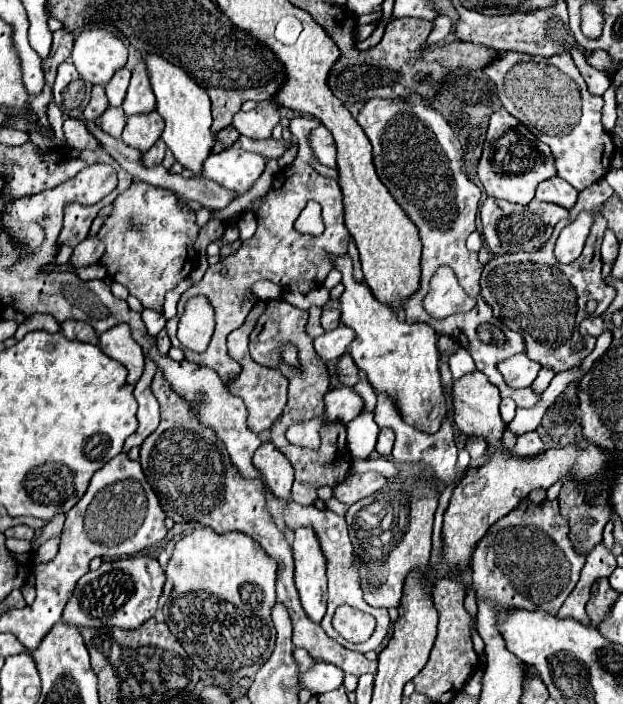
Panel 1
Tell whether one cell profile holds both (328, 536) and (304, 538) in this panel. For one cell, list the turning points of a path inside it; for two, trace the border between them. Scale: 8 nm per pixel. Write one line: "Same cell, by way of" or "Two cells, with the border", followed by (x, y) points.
Two cells, with the border (295, 531), (301, 527), (310, 527), (319, 540), (319, 545), (326, 561), (326, 613), (323, 617)

